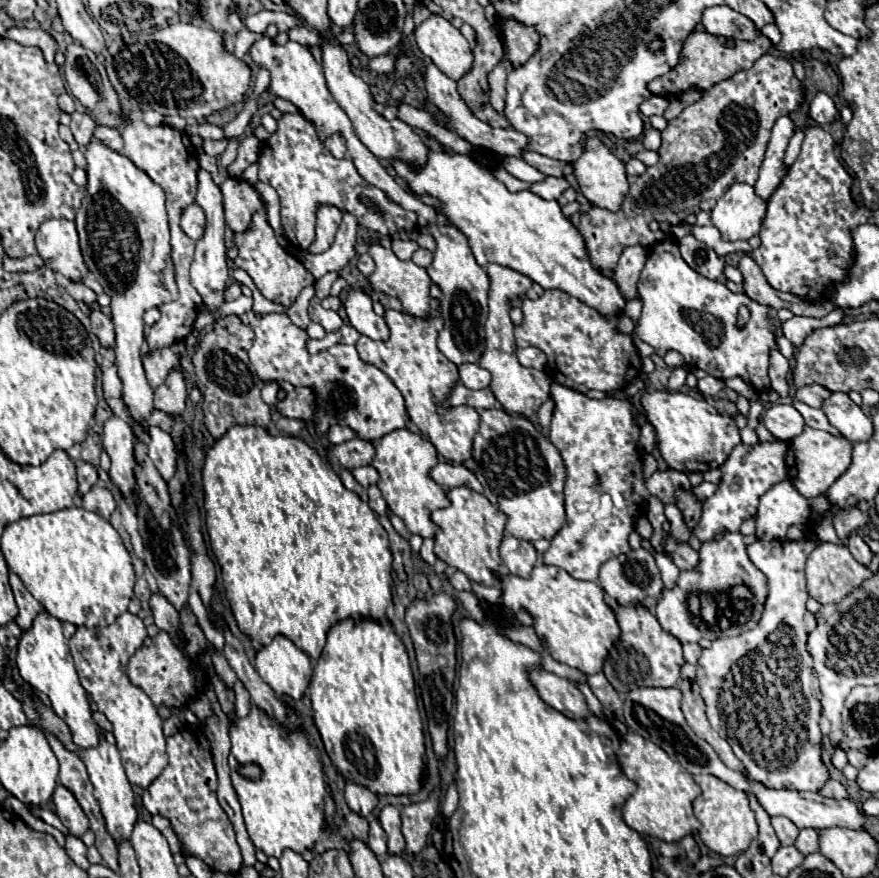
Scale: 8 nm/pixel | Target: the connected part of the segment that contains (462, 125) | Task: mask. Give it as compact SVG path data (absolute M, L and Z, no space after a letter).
M434 63L424 69L424 83L426 83L428 99L448 117L448 121L452 125L452 131L458 137L466 139L474 147L490 149L490 151L496 151L500 155L514 155L514 157L520 157L522 155L524 145L526 145L526 137L522 133L518 133L516 129L512 129L512 127L508 127L508 129L494 129L488 123L476 119L476 115L472 115L472 111L468 111L468 105L464 103L464 99L460 99L460 93L456 91L456 81L448 79Z

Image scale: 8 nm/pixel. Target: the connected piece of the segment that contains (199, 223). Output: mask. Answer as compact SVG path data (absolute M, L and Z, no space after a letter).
M190 203L184 211L182 211L182 221L180 227L182 231L192 237L192 239L200 239L204 233L204 209L198 203Z

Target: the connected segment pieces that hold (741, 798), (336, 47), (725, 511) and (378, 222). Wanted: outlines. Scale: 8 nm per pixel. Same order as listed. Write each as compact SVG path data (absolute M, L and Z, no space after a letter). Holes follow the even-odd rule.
M696 775L694 781L702 789L700 797L694 799L694 815L702 823L698 831L702 843L710 851L722 857L744 853L750 847L750 843L758 837L758 825L756 825L754 811L750 809L748 803L748 795L744 791L736 791L734 787L730 787L722 779L716 779L714 775Z
M322 37L322 67L324 67L324 75L326 75L326 85L330 89L330 93L334 95L336 103L344 109L344 113L350 117L358 139L376 155L382 159L402 159L414 167L424 165L426 163L426 155L428 155L428 147L426 143L412 131L412 127L408 127L404 121L400 119L384 119L376 109L374 109L374 97L370 93L370 87L352 71L350 67L350 57L344 49L344 45L340 43L332 43L326 37Z
M778 439L776 441L766 441L766 443L756 443L756 445L740 443L732 449L730 457L720 467L722 481L718 485L718 491L704 503L700 525L694 531L700 541L710 541L710 539L718 537L724 529L738 531L744 519L756 515L758 499L774 483L780 483L782 479L788 479L786 465L784 465L784 449L788 449L788 445L784 441L778 441Z
M284 113L278 119L278 129L270 135L268 141L264 141L262 149L264 151L258 157L258 177L260 181L268 181L278 191L282 207L282 227L289 242L298 249L306 251L310 247L316 209L322 203L354 213L366 229L380 235L392 235L398 229L416 227L416 215L412 211L404 211L400 205L392 203L380 189L368 185L358 175L350 159L334 159L332 153L320 143L312 123L306 121L300 113ZM360 195L372 199L372 205L376 205L378 211L372 211L372 207L360 203Z

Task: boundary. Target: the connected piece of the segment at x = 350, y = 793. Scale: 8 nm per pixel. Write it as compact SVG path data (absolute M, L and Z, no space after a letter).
M346 783L344 797L346 797L348 807L360 817L368 817L374 811L374 807L378 805L378 797L374 793L370 793L366 787L356 785L356 783Z

